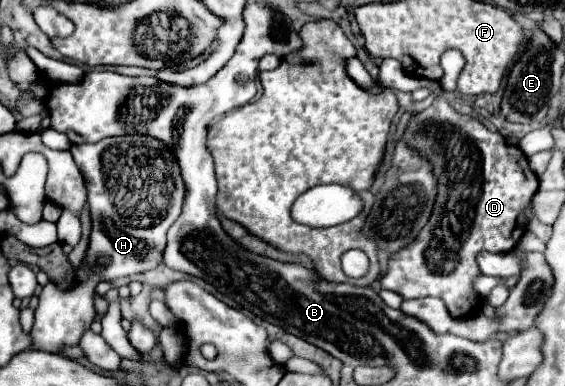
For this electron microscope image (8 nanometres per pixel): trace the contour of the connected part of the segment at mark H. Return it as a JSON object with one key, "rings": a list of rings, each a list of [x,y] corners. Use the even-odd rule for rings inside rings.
{"rings":[[[145,134],[111,136],[95,144],[71,146],[71,154],[85,178],[91,234],[85,258],[75,270],[75,286],[59,290],[49,282],[39,296],[31,336],[33,346],[47,352],[57,352],[65,344],[75,346],[83,330],[91,326],[97,316],[93,306],[97,282],[129,278],[163,262],[165,234],[179,218],[187,194],[179,162],[173,162],[171,150],[157,138]]]}

